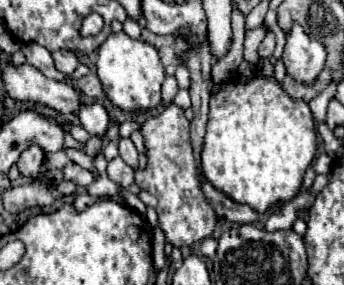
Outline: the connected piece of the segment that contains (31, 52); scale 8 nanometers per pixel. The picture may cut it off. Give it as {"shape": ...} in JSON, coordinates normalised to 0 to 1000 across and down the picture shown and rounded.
{"shape":[[[64,154],[64,182],[76,196],[76,218],[93,225],[99,239],[110,239],[116,253],[128,253],[128,267],[140,267],[151,281],[192,288],[192,267],[180,253],[169,253],[148,182],[140,182],[128,161],[110,161],[110,154]]]}

